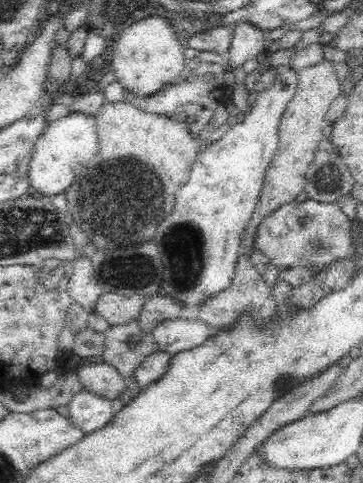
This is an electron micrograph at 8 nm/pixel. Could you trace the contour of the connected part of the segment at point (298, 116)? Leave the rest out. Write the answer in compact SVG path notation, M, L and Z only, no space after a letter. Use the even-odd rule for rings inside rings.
M321 57L317 64L299 71L297 92L287 105L278 127L277 152L265 172L258 205L252 219L244 229L239 249L241 254L250 257L253 253L253 245L257 237L256 229L265 217L271 216L273 211L293 201L306 188L305 175L320 150L322 141L325 140L323 132L329 125L327 119L331 103L342 94L342 89L333 69L333 61L327 58Z

